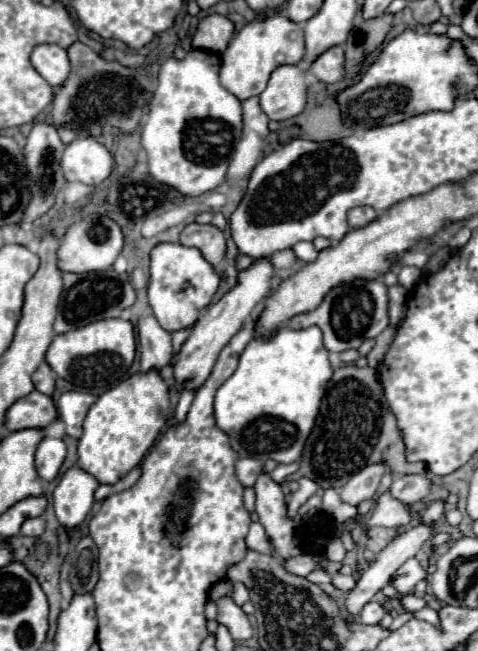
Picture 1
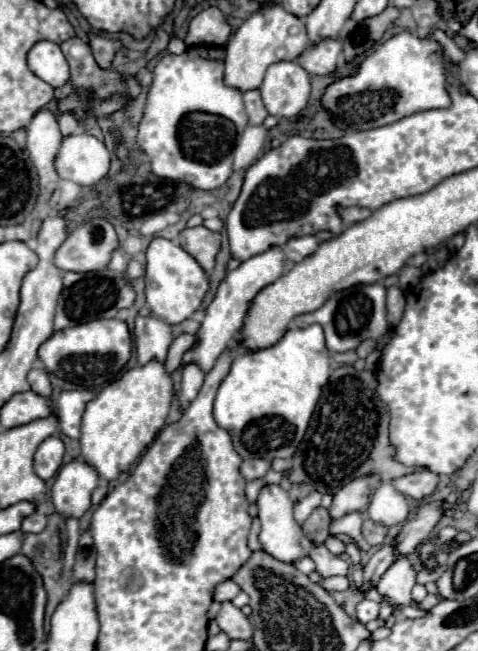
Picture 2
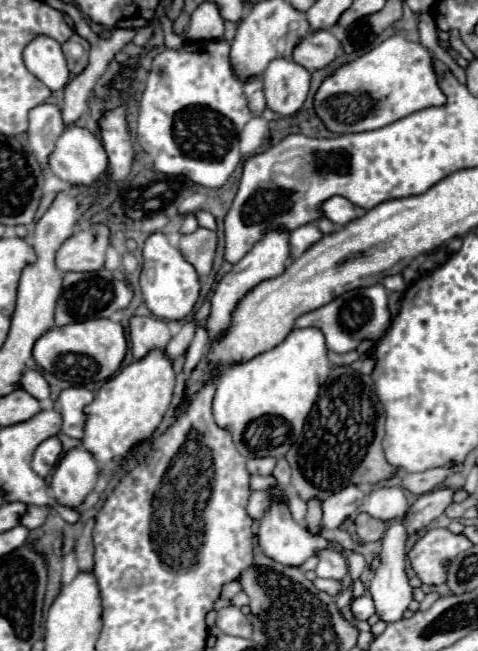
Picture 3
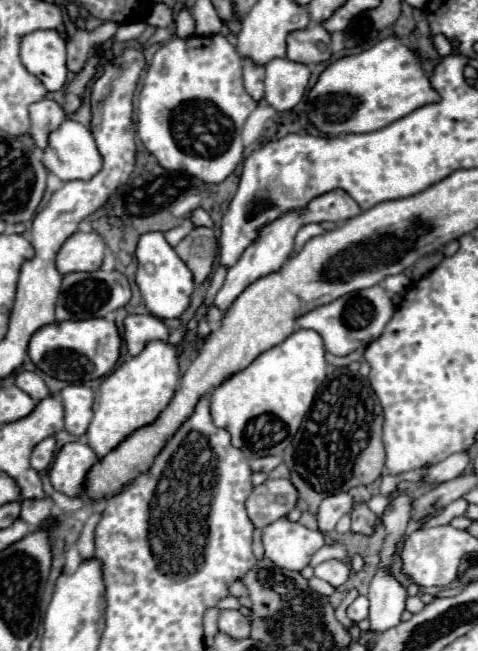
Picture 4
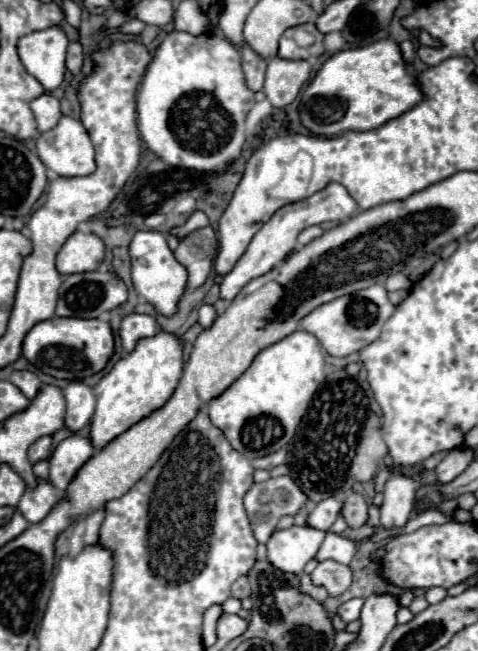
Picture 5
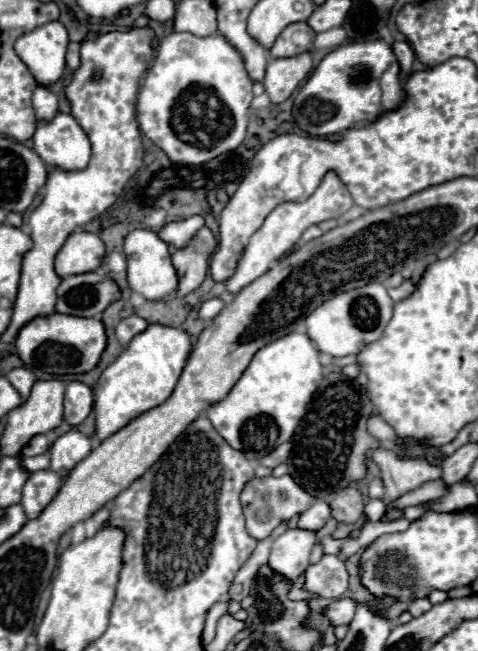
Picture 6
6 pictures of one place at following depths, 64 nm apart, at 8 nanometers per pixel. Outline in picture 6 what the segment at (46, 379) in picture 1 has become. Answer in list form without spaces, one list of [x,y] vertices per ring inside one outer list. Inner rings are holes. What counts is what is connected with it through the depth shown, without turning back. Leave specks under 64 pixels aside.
[[[27,367],[12,370],[6,378],[10,380],[10,384],[18,390],[18,394],[22,398],[28,398],[28,392],[32,392],[32,384],[36,384],[36,380],[38,380],[34,372]]]

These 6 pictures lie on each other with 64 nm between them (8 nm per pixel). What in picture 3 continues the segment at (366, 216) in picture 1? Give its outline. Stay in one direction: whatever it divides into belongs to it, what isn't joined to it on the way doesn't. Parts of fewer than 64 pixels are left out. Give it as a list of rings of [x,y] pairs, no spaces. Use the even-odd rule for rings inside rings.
[[[340,196],[330,198],[322,208],[324,208],[326,218],[340,226],[348,224],[348,220],[356,220],[356,216],[364,216],[364,212],[366,212],[364,208],[354,206],[352,202],[348,202],[346,198],[340,198]]]

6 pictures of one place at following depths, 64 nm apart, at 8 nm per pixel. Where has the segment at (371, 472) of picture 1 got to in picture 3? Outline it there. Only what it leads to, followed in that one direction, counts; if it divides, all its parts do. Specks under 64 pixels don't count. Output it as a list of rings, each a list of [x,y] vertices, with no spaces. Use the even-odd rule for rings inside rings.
[[[350,484],[348,488],[342,488],[340,492],[332,494],[328,500],[322,502],[322,510],[324,510],[324,518],[322,524],[326,530],[334,530],[342,524],[342,520],[346,516],[352,516],[358,512],[358,508],[362,506],[366,496],[366,490],[360,486]]]

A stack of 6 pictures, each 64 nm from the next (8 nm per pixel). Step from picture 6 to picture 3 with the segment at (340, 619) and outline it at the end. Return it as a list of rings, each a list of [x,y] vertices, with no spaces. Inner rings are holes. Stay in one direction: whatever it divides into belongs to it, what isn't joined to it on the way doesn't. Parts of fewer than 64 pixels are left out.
[[[360,596],[352,602],[352,614],[356,620],[368,620],[374,612],[376,612],[376,608],[372,604],[372,598],[368,598],[368,596]]]

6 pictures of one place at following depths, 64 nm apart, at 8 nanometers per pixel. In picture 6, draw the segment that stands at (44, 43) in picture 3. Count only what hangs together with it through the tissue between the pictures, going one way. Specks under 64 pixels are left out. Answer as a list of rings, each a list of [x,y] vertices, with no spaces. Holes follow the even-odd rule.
[[[50,22],[22,34],[14,50],[42,86],[52,86],[62,78],[68,32],[60,22]]]

